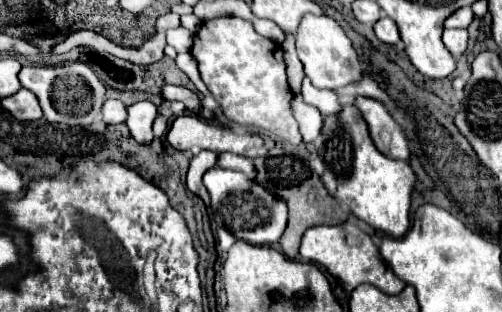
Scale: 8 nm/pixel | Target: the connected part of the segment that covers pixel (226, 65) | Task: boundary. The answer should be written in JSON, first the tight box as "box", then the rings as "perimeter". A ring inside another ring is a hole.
{"box":[192,17,302,145],"perimeter":[[[240,17],[204,21],[200,31],[194,35],[192,55],[198,61],[202,81],[222,105],[222,111],[230,121],[262,127],[294,145],[302,141],[298,123],[290,109],[294,93],[286,81],[282,49],[274,41],[258,35],[250,21]]]}

